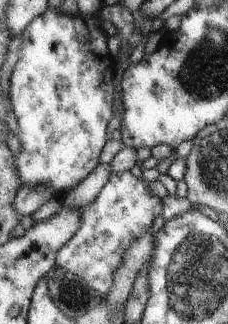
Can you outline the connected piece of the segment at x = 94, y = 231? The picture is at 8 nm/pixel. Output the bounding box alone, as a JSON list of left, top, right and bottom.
[55,173,162,297]

